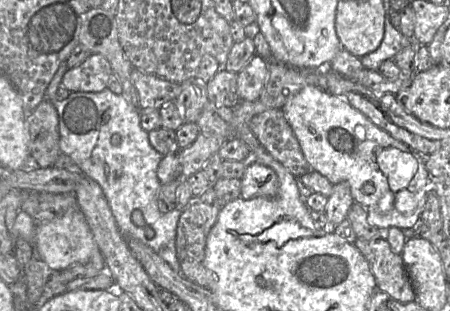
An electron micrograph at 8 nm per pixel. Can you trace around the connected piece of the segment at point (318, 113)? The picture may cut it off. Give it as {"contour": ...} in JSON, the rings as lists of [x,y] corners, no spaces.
{"contour":[[[315,85],[302,87],[285,103],[282,111],[310,168],[325,176],[332,184],[348,183],[354,202],[366,210],[370,225],[386,229],[413,229],[416,226],[427,201],[426,186],[431,180],[425,165],[425,156],[393,138],[343,98]]]}

